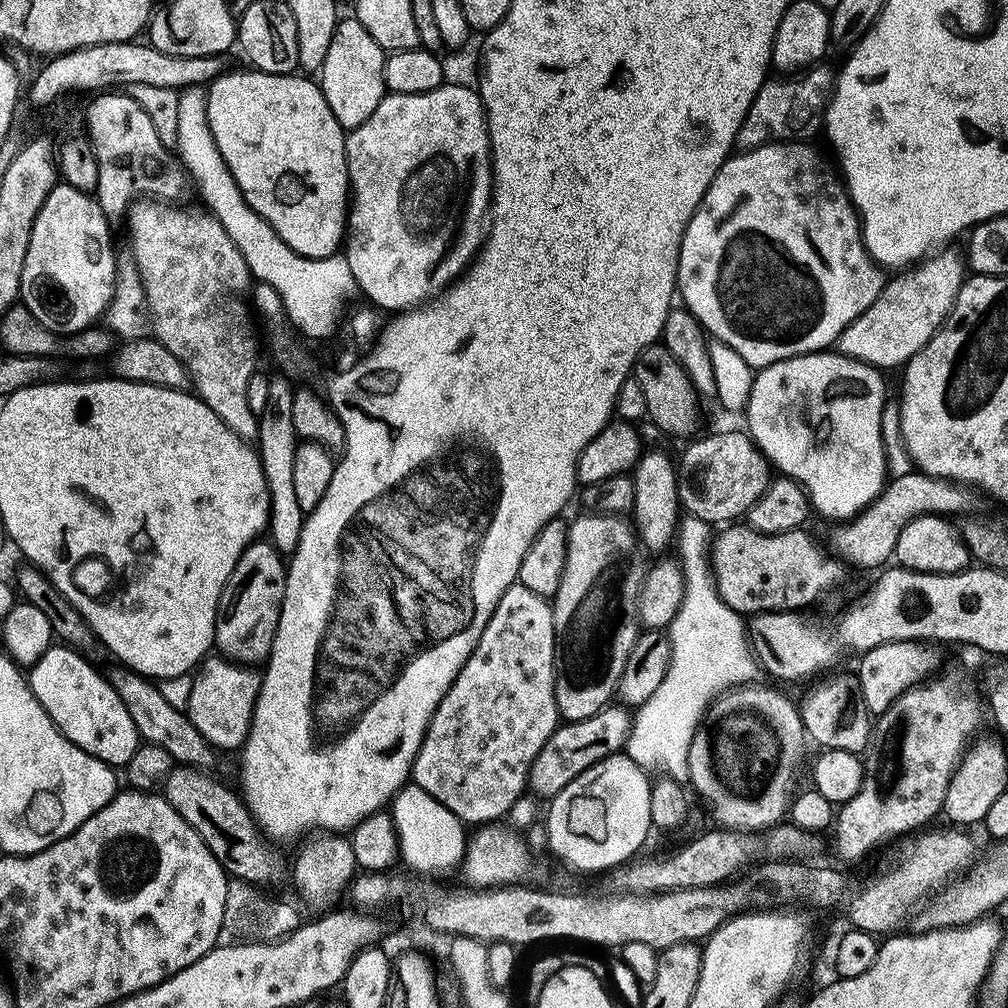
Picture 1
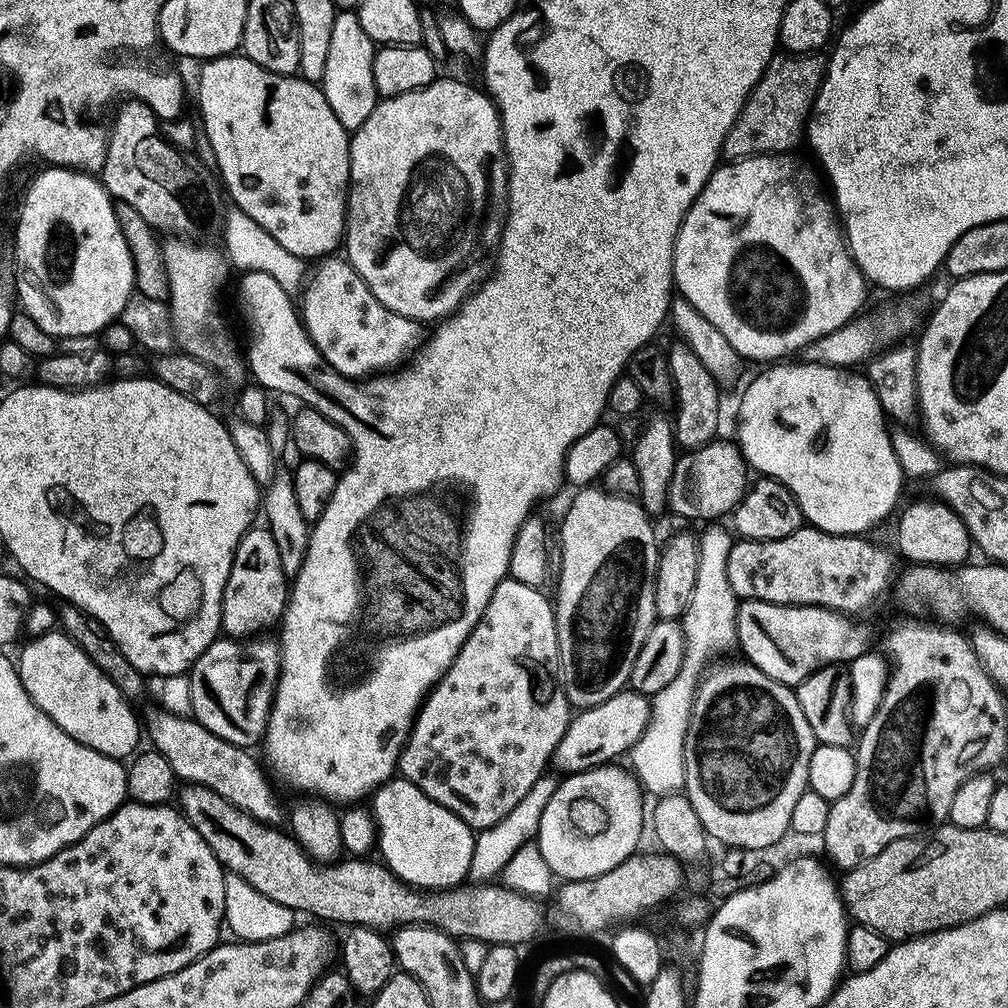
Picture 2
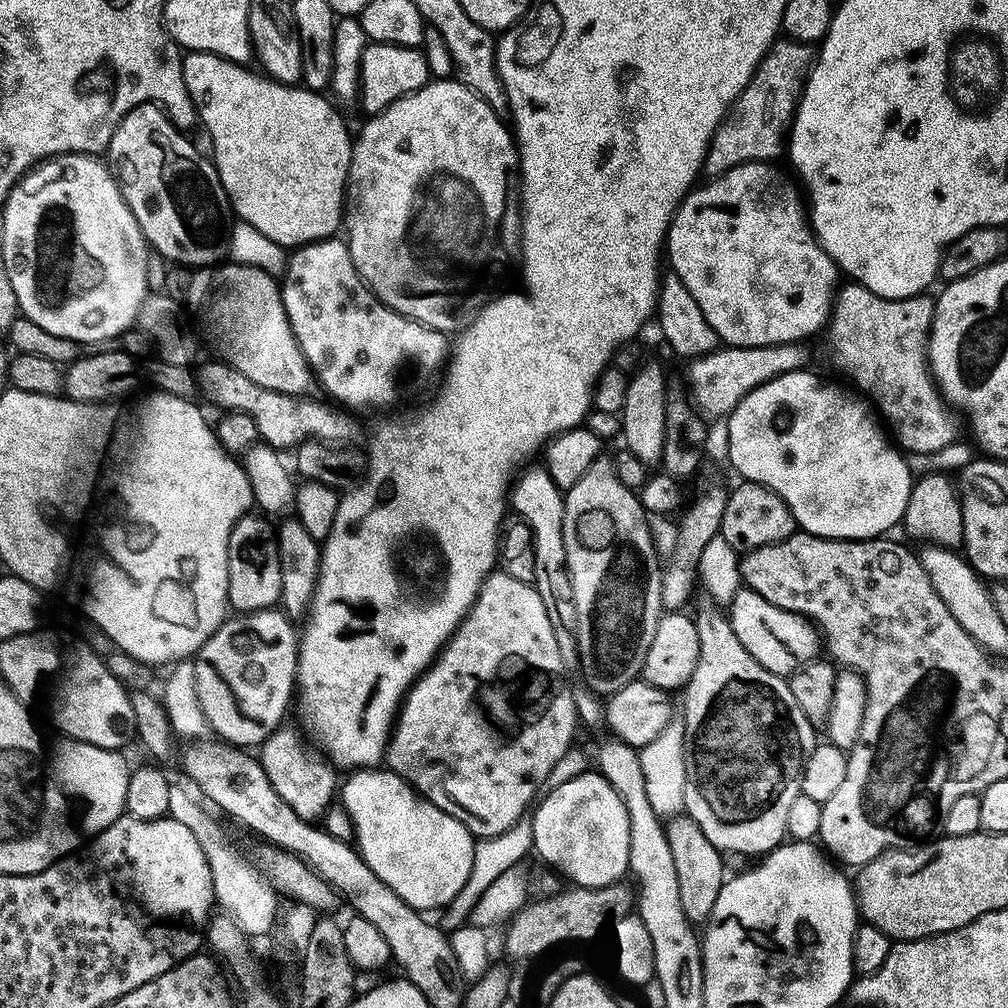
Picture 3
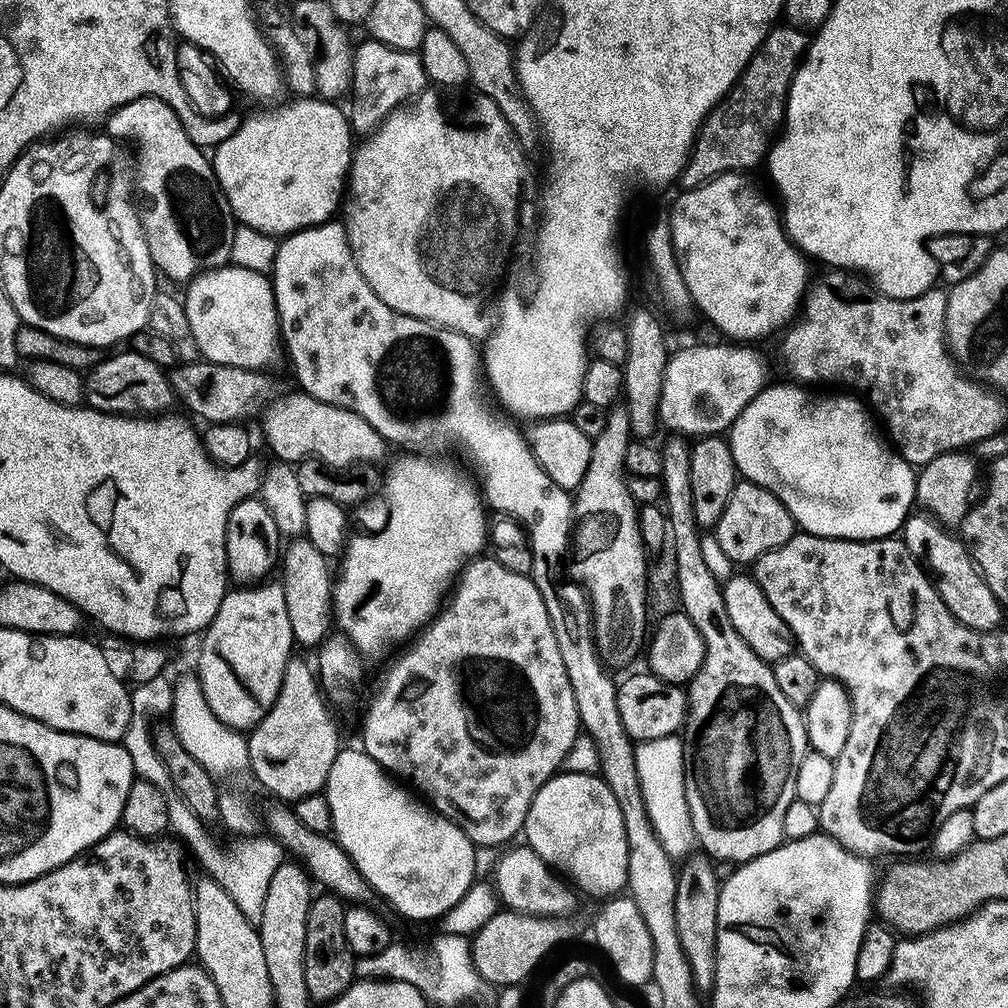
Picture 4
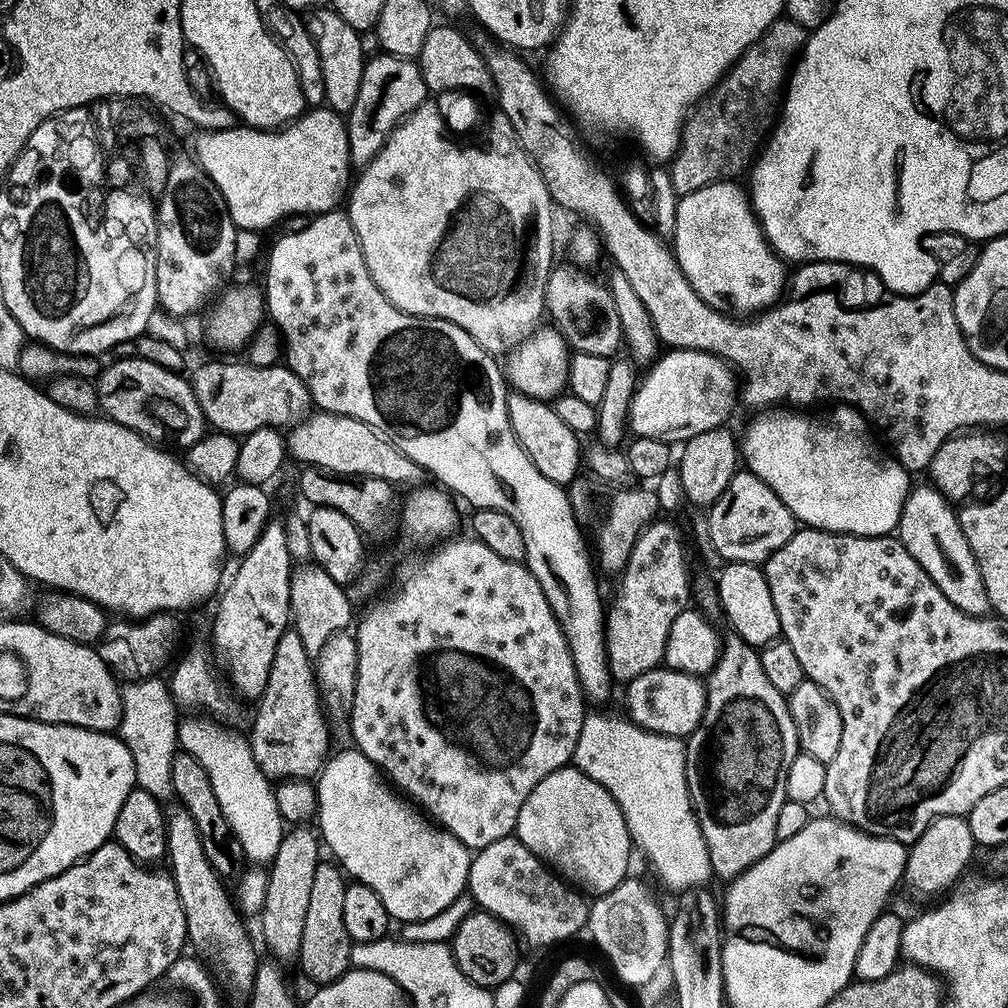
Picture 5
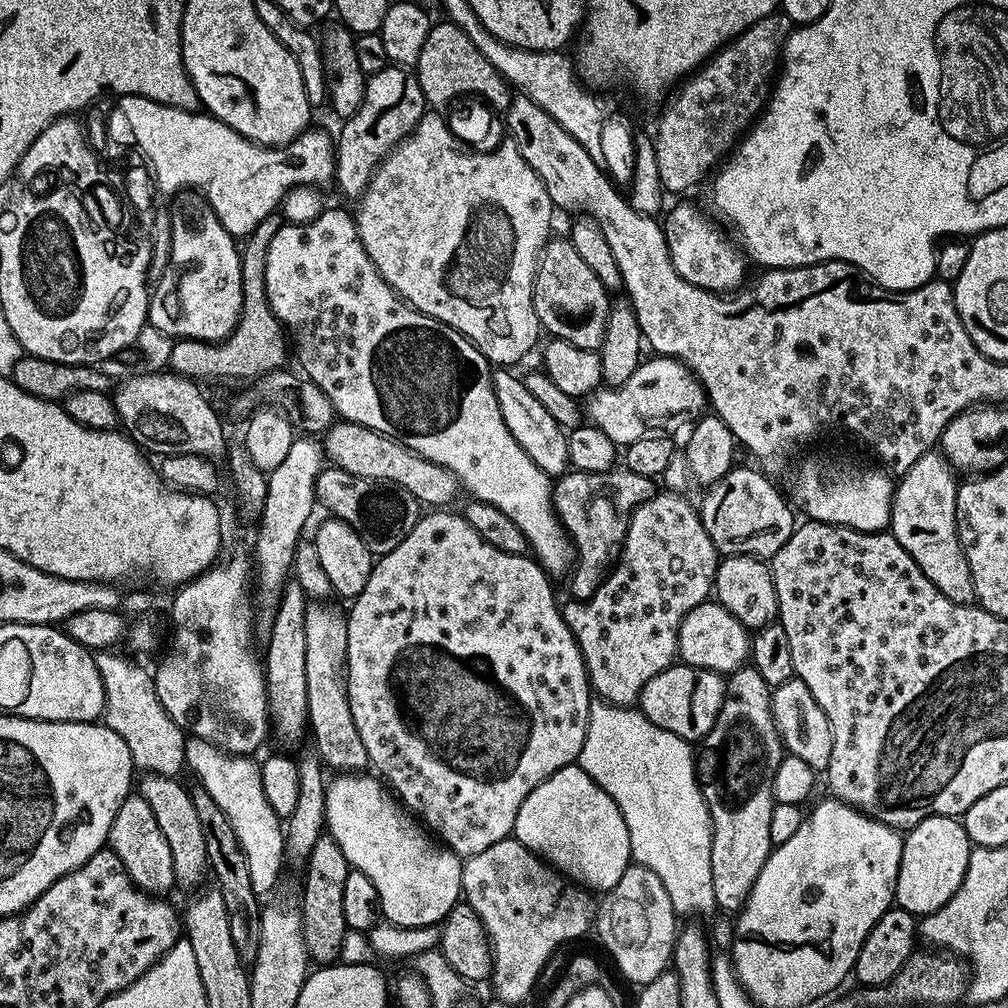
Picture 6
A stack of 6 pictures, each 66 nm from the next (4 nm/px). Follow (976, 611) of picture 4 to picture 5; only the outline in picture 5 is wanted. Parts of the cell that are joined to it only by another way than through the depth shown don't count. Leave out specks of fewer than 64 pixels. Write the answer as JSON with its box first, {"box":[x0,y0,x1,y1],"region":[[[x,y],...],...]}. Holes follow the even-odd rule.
{"box":[898,486,989,616],"region":[[[931,486],[913,487],[909,491],[902,506],[898,538],[906,546],[910,558],[914,558],[914,562],[926,570],[934,586],[938,586],[938,590],[942,590],[942,594],[946,594],[946,598],[958,606],[958,610],[971,616],[989,615],[986,588],[978,562],[970,550],[970,542],[966,542],[966,534],[962,534],[957,509],[941,492]]]}

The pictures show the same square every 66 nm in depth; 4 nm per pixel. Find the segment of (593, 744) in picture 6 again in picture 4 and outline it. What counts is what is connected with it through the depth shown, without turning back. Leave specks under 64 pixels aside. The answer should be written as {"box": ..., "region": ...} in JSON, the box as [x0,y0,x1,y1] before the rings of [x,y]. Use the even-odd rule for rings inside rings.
{"box":[634,735,694,857],"region":[[[679,735],[663,736],[657,740],[637,743],[634,751],[636,779],[640,785],[640,795],[644,797],[644,809],[652,829],[668,857],[687,857],[694,848],[694,833],[684,789],[684,741]]]}

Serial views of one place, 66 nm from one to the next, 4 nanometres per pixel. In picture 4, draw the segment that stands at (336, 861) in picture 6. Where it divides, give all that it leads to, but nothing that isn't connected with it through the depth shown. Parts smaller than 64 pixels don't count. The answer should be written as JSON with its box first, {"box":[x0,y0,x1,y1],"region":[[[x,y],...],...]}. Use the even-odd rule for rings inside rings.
{"box":[305,894,357,1004],"region":[[[331,894],[320,895],[317,895],[309,906],[306,922],[305,974],[309,1001],[327,1004],[353,983],[357,957],[352,955],[346,942],[346,930],[342,930],[345,901]]]}

